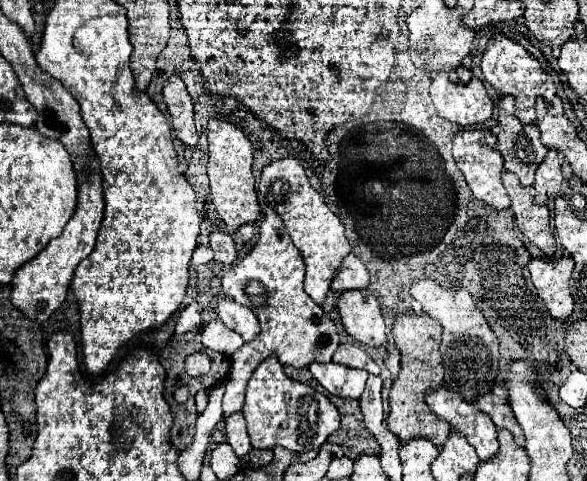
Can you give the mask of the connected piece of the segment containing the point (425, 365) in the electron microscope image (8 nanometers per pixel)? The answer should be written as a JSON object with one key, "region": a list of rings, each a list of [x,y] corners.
{"region":[[[399,315],[393,325],[395,347],[401,351],[401,371],[393,381],[393,409],[409,409],[409,407],[427,407],[425,389],[429,391],[443,387],[443,363],[441,363],[441,325],[433,321],[429,315]]]}

